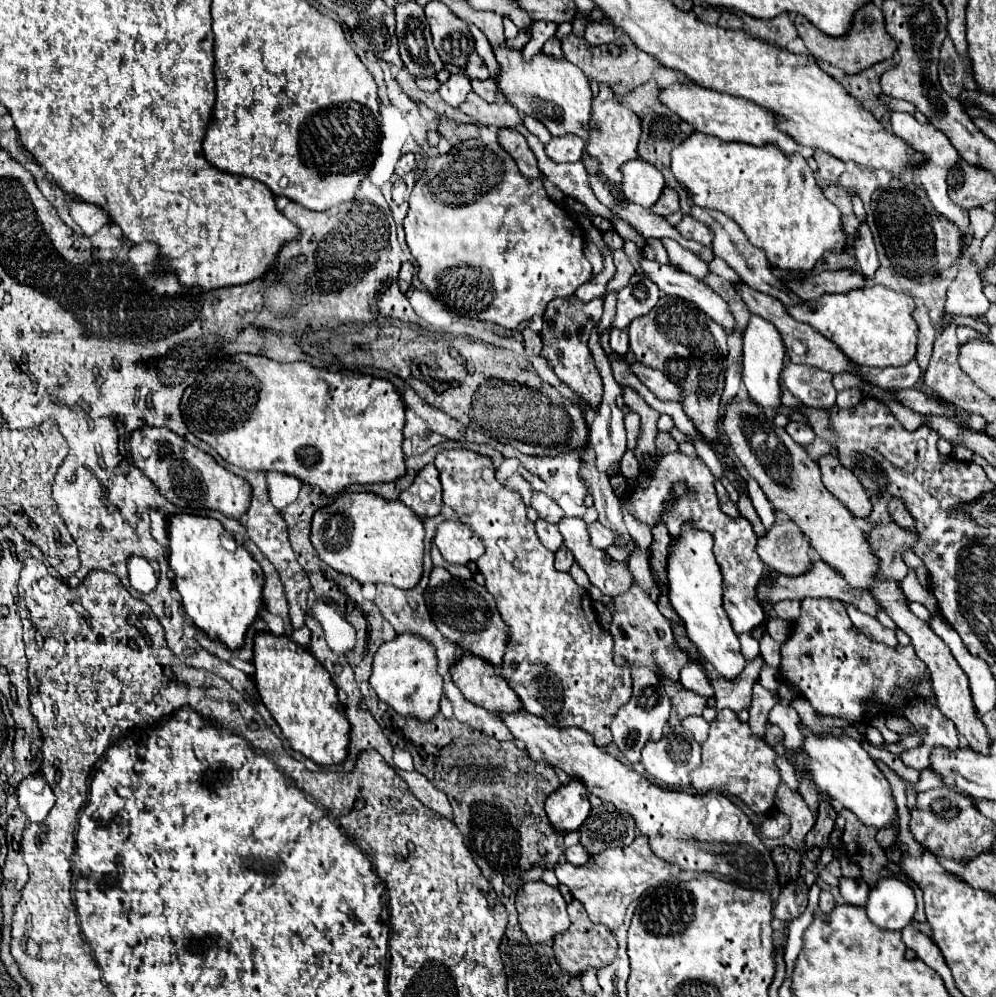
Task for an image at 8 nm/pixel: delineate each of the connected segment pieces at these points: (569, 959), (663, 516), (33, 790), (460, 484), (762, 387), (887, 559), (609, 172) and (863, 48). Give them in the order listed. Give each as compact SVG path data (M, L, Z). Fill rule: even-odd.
M571 901L567 905L567 911L569 911L571 927L567 929L567 933L557 935L553 939L553 953L555 953L555 959L557 959L557 963L561 967L561 971L577 977L577 975L583 975L589 969L599 971L599 969L607 967L615 959L615 953L617 953L615 935L605 925L589 923L589 917L587 917L587 913L585 913L585 909L583 909L583 905L579 901Z
M681 451L661 457L655 471L653 471L653 481L647 487L647 491L631 493L627 499L627 505L629 505L631 513L639 521L647 523L649 527L653 527L657 521L663 521L667 525L671 537L677 537L681 523L689 521L689 519L693 521L695 527L709 531L715 539L713 553L715 553L717 565L721 567L721 573L723 573L723 607L727 611L727 617L731 619L733 631L737 635L751 633L755 627L761 625L763 607L755 597L755 587L763 575L763 561L755 553L757 535L745 517L731 519L719 509L717 493L713 487L713 473L709 471L709 467L705 467L705 463L701 459L691 459L691 457L683 455ZM677 481L687 483L689 495L675 501L673 507L665 507L665 501L671 495L671 485Z
M41 773L23 779L17 787L19 809L31 823L43 823L55 805L55 795Z
M451 449L437 453L435 467L443 487L443 503L449 505L457 519L481 537L485 545L477 567L485 577L487 591L495 597L503 621L511 627L511 639L499 675L507 679L527 713L539 715L553 725L579 727L595 737L597 747L605 749L611 743L609 725L619 707L631 697L631 675L629 669L613 663L613 637L597 623L589 593L579 587L569 573L559 573L553 567L553 553L539 543L533 523L525 517L525 503L517 493L511 493L495 481L495 471L487 457L467 449Z
M751 315L743 335L743 383L755 403L763 407L771 407L775 411L781 409L779 375L783 369L783 361L785 361L785 345L779 331L769 321Z
M877 523L867 533L873 555L879 559L877 579L897 581L901 583L909 573L909 567L903 561L903 551L913 547L913 539L917 539L915 531L905 531L897 527L897 523Z
M603 83L603 85L599 85L597 101L593 101L593 125L595 125L595 131L591 133L587 153L591 157L599 159L599 169L607 175L607 179L611 183L619 185L623 179L621 165L629 159L639 159L637 145L641 139L641 119L637 113L633 113L631 109L621 105L617 101L617 97L613 95L613 91L609 89L609 85Z
M865 3L861 9L857 9L855 15L853 15L853 23L851 23L849 33L845 33L841 37L825 35L813 23L809 23L803 15L795 17L795 29L797 29L799 37L805 41L807 55L811 59L827 61L827 63L843 69L845 73L861 73L863 69L879 63L883 59L889 59L895 53L895 47L897 47L895 41L887 35L883 11L875 3Z

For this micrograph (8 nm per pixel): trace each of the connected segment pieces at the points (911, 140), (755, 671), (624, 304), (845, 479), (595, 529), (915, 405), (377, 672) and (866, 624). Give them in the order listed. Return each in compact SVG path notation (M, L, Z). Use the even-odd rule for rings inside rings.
M891 113L891 129L893 129L893 133L895 133L897 137L901 137L905 143L909 143L909 147L915 147L917 153L923 153L923 155L925 155L923 163L919 163L919 165L913 169L913 175L915 175L915 179L921 183L921 187L925 187L925 191L927 191L929 201L933 203L933 207L935 207L941 215L945 215L947 219L953 219L955 225L959 225L959 229L965 233L965 239L963 239L963 241L965 241L965 245L969 245L971 239L973 239L973 235L971 235L967 211L961 209L959 205L955 205L955 203L949 199L949 195L947 195L947 173L949 173L949 169L951 169L951 167L957 163L957 159L959 159L957 149L949 143L949 139L947 139L941 131L937 131L937 129L931 127L931 125L921 125L921 123L917 123L915 117L909 115L909 113Z
M761 655L755 657L751 663L747 663L745 671L737 675L737 679L721 679L721 683L715 683L715 709L731 709L739 713L743 707L751 703L751 685L759 677L761 669Z
M633 275L629 285L617 293L617 315L613 327L627 329L633 319L647 315L657 301L659 301L657 285L649 279Z
M825 455L817 463L829 493L833 493L853 515L867 517L871 511L871 503L859 479L847 467L843 467L835 455Z
M599 521L589 525L589 537L591 537L591 545L603 551L617 545L617 535L613 535L613 531L609 531L609 527L603 527Z
M909 389L909 391L895 391L895 397L909 409L913 409L915 413L921 415L949 415L955 417L953 411L943 409L935 399L927 399L927 395L923 395L919 389Z
M399 635L377 649L369 685L375 689L379 701L389 705L395 713L413 717L421 723L433 721L441 709L439 705L443 697L443 679L437 673L435 649L417 635Z
M845 603L845 609L847 609L847 615L849 619L853 621L853 625L863 631L871 641L881 641L885 645L891 645L895 647L897 645L897 639L895 639L895 633L887 627L883 627L875 617L869 617L861 611L857 611L857 607L851 607L849 603Z

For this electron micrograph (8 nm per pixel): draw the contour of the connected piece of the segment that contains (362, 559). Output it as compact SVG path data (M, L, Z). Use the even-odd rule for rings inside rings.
M349 493L349 507L341 505L341 501L345 501L345 497L339 499L337 503L333 503L333 505L317 509L315 515L313 515L313 521L311 521L311 543L313 543L319 559L323 563L327 563L329 567L333 567L335 571L339 571L341 575L349 575L349 577L357 579L359 583L389 583L389 585L395 585L399 589L413 589L417 585L419 577L421 577L421 571L423 571L423 537L425 537L425 531L423 531L421 519L409 507L405 507L403 503L399 503L399 501L385 501L385 499L381 499L381 497L373 495L373 493Z

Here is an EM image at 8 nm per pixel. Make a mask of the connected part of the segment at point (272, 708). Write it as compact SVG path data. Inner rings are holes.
M257 633L253 643L255 687L263 705L279 723L289 745L313 759L317 765L341 763L347 755L349 723L327 669L305 647L293 643L287 635L279 639L273 633Z

